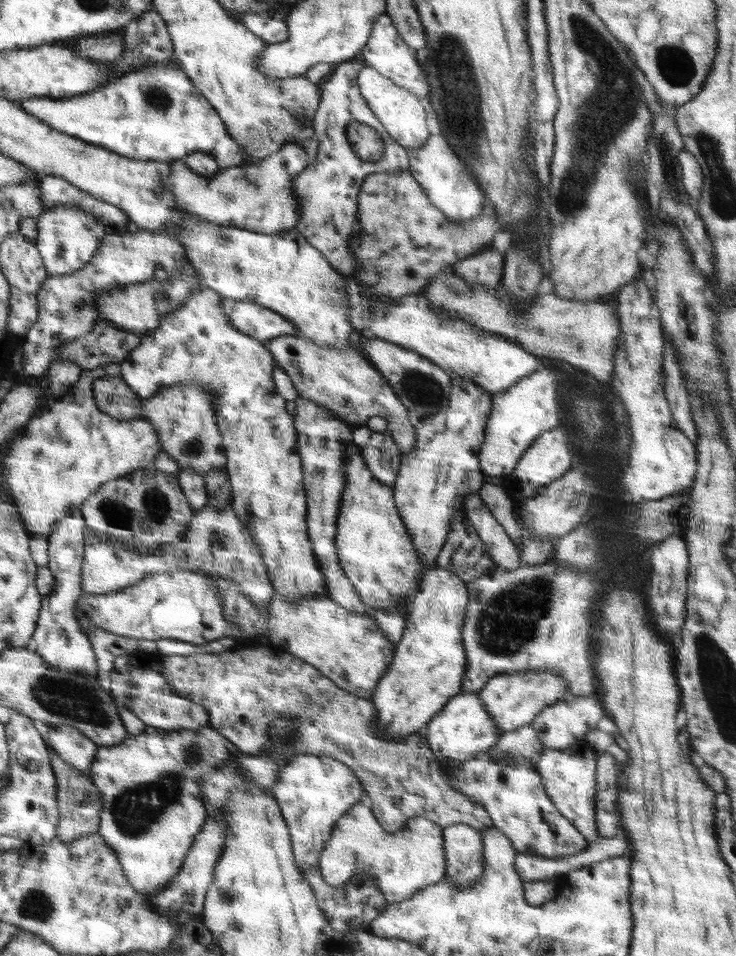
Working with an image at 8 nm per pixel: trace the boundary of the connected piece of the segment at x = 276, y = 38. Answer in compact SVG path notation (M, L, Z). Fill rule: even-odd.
M244 13L241 20L241 23L252 34L260 37L267 44L281 43L288 38L286 21L280 18L270 18L269 14Z

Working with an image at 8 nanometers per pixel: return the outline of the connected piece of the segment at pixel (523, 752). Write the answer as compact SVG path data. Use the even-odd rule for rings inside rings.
M524 725L516 730L502 733L499 741L489 748L489 756L517 756L517 758L536 758L543 750L543 744L532 725Z

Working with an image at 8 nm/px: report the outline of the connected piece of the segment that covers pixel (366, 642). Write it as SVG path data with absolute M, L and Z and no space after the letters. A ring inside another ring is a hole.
M204 574L206 577L210 578L211 584L215 584L217 586L217 595L222 603L223 615L224 618L231 622L231 624L235 624L235 626L239 626L241 630L244 630L244 633L248 635L247 638L258 638L260 636L268 638L273 646L284 646L286 644L287 651L290 654L296 655L296 658L301 658L304 662L315 666L324 676L332 679L332 682L336 683L336 686L339 686L342 690L347 690L350 694L356 695L360 698L370 699L374 694L376 685L378 681L384 676L384 673L388 672L387 668L390 663L393 662L393 656L395 651L395 645L391 644L387 637L384 637L384 633L380 631L380 627L376 624L375 621L375 612L376 609L373 607L368 607L366 605L366 609L364 612L352 612L351 610L346 610L343 606L336 604L331 598L328 598L327 595L316 595L315 597L306 597L301 601L289 601L287 598L284 598L278 591L274 590L272 593L270 602L267 604L267 612L263 611L260 607L257 607L245 594L241 593L240 587L230 579L225 579L224 577L213 578L208 576L208 574Z

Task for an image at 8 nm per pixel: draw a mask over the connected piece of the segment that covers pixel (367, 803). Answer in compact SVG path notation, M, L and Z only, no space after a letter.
M367 798L348 809L334 825L332 835L322 850L318 864L322 881L328 886L344 886L358 875L366 873L375 878L375 886L382 893L386 905L404 902L410 899L421 888L435 885L445 878L446 857L444 857L443 828L424 817L411 818L398 832L384 830L376 820L371 809L371 801Z

